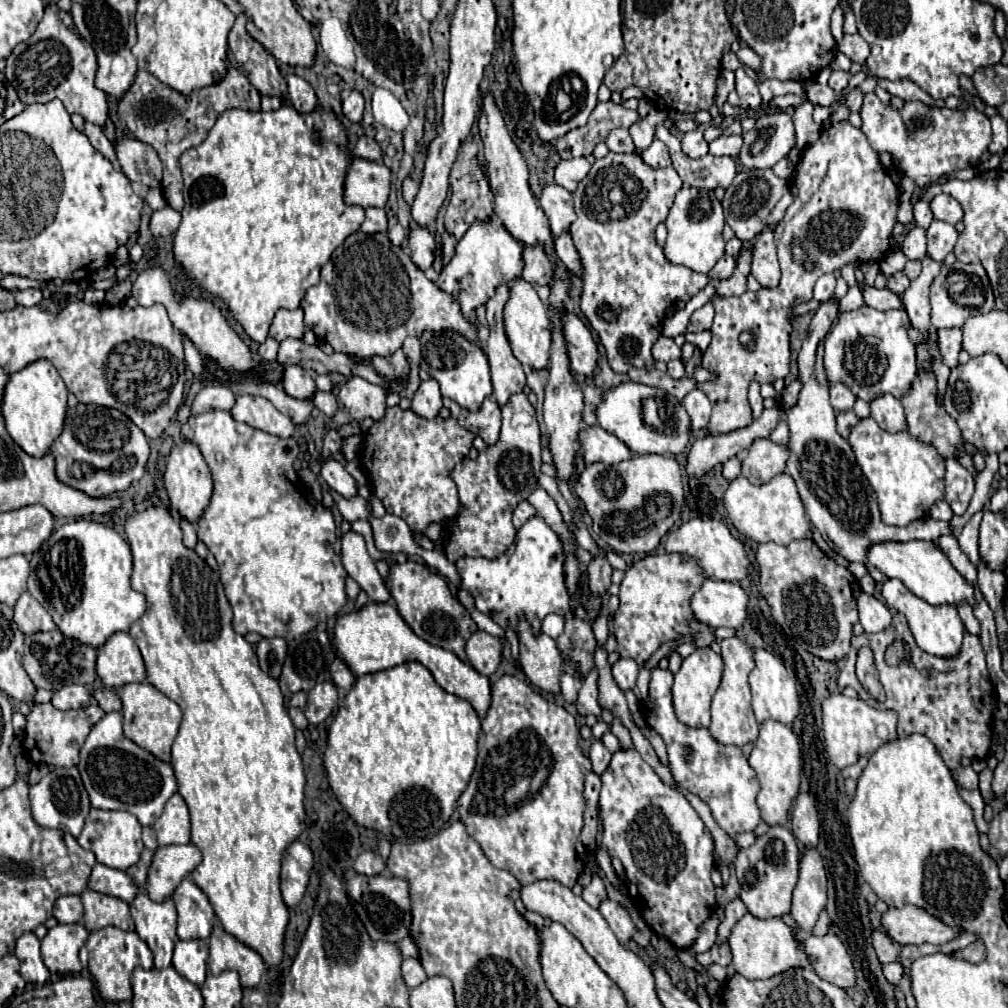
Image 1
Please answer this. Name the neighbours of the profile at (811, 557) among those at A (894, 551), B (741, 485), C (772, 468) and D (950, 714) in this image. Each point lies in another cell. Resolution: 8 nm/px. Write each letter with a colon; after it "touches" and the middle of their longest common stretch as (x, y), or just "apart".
A: apart
B: touches (787, 543)
C: apart
D: touches (849, 648)

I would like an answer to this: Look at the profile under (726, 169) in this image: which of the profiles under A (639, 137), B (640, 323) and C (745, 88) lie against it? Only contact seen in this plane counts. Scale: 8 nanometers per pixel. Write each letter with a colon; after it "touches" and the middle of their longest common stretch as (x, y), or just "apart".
A: touches (657, 127)
B: touches (678, 175)
C: apart

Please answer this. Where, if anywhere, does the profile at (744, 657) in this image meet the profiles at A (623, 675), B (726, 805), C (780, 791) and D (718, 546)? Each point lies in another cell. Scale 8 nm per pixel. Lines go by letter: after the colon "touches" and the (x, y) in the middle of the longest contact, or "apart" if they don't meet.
A: apart
B: touches (720, 742)
C: touches (758, 734)
D: apart

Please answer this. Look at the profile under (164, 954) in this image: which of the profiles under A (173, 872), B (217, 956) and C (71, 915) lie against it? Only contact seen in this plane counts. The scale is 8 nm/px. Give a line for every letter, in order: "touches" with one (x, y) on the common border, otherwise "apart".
A: touches (153, 899)
B: apart
C: apart

